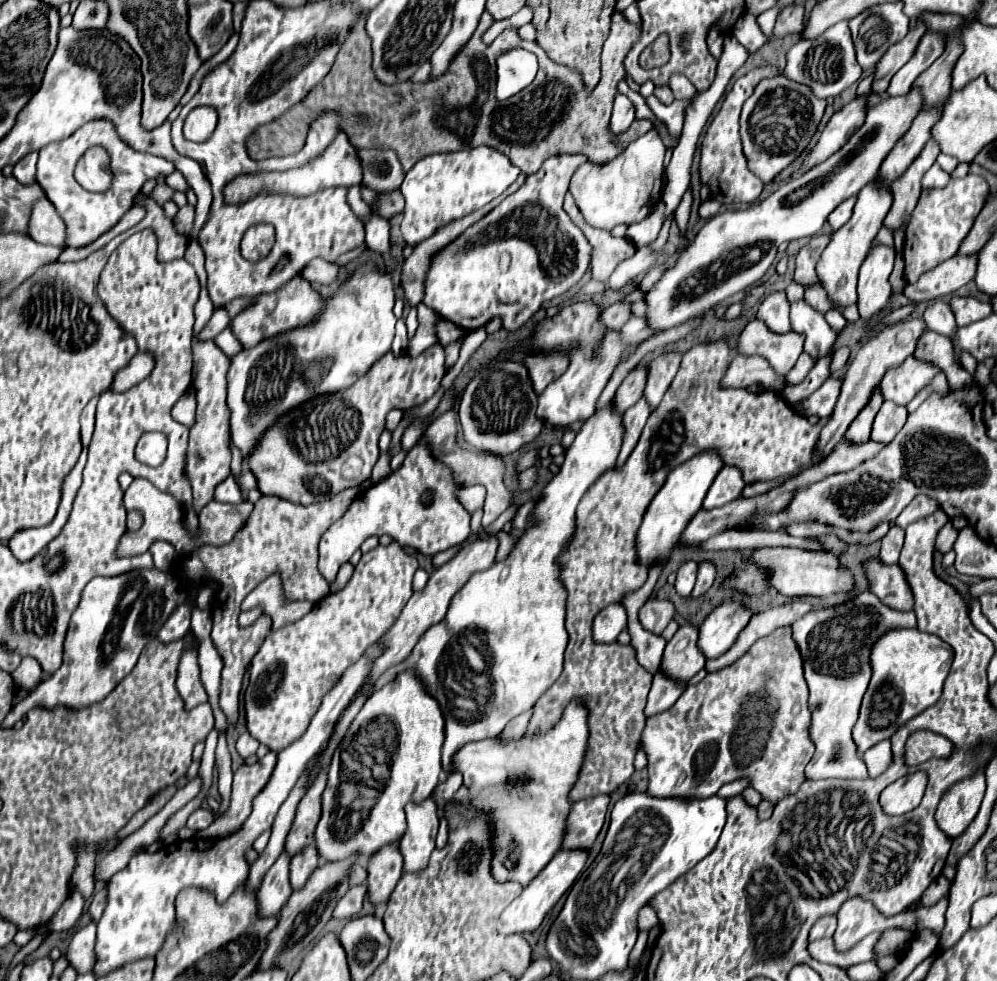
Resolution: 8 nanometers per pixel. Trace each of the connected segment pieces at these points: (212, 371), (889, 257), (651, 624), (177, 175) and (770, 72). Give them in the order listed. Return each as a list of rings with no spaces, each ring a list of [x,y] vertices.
[[[214,341],[192,345],[194,351],[194,389],[198,399],[196,409],[196,423],[190,429],[188,441],[188,459],[186,459],[186,473],[192,483],[192,507],[196,515],[202,511],[206,503],[214,499],[214,487],[222,483],[230,475],[230,409],[226,405],[226,369],[230,359],[214,345]]]
[[[874,247],[860,267],[858,279],[858,311],[862,319],[876,315],[890,299],[890,273],[894,269],[894,249]]]
[[[648,599],[638,611],[640,625],[654,635],[660,635],[672,621],[672,617],[674,617],[674,605],[670,601]]]
[[[174,171],[172,175],[168,175],[168,177],[166,177],[166,183],[168,183],[172,189],[176,189],[176,191],[182,191],[182,193],[190,191],[190,185],[186,183],[186,179],[184,179],[184,175],[182,175],[180,171]]]
[[[766,65],[766,67],[756,67],[748,71],[746,75],[738,77],[732,89],[728,91],[718,115],[712,119],[712,123],[708,125],[704,133],[704,139],[700,145],[700,183],[708,185],[710,189],[716,189],[724,197],[724,203],[752,203],[758,199],[758,195],[764,189],[762,181],[746,165],[746,157],[742,153],[742,143],[740,143],[740,133],[738,133],[740,129],[738,119],[740,119],[742,105],[752,95],[754,87],[762,79],[770,79],[774,75],[782,75],[782,71],[778,67]]]

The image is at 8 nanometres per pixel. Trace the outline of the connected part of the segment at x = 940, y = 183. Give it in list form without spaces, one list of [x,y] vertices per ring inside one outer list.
[[[934,163],[928,173],[922,177],[922,191],[928,191],[928,189],[942,189],[946,187],[946,183],[950,181],[950,175],[946,171],[940,169],[938,163]]]

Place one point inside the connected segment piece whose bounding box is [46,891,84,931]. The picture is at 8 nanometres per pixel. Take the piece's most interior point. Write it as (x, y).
(70, 911)

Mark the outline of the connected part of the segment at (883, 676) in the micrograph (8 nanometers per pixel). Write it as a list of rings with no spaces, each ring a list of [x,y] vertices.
[[[894,629],[878,637],[876,647],[870,651],[872,681],[864,695],[858,723],[852,731],[858,755],[878,741],[890,739],[900,725],[920,715],[940,699],[952,659],[954,653],[942,639],[918,629]]]

